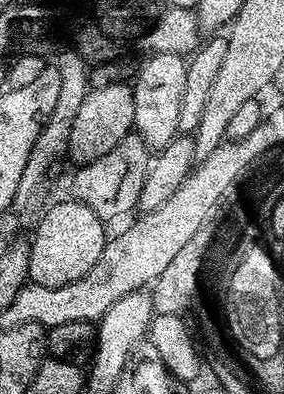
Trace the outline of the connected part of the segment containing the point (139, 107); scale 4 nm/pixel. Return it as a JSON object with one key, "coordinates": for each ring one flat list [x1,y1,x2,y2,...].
{"coordinates":[[163,52,148,55,142,62,145,63,136,67,131,82,135,100,133,124,135,133,145,141,150,151,156,152,171,144,171,140,179,134,179,107,187,81,186,59,180,54]]}

